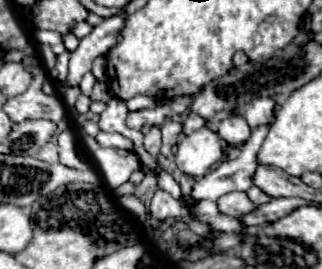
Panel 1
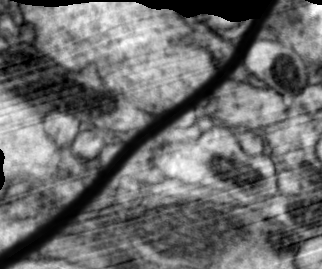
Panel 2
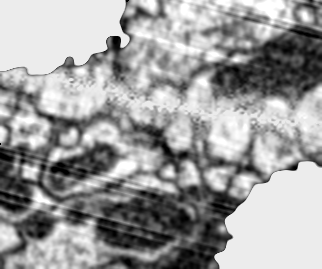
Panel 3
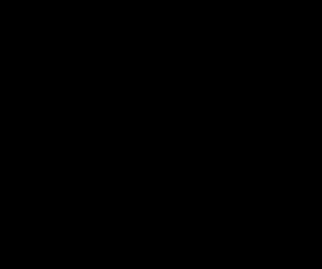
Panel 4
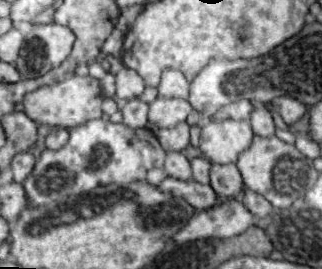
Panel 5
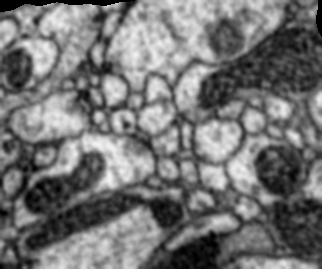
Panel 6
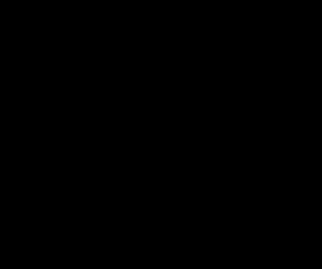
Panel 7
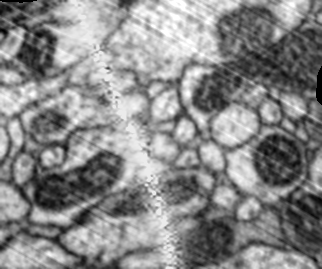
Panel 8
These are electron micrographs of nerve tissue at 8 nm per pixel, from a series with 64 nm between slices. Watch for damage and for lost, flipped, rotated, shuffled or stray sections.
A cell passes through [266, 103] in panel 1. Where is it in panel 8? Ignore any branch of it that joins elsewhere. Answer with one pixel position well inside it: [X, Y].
[293, 106]

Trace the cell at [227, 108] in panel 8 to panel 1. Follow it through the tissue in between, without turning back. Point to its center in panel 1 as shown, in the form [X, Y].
[201, 151]

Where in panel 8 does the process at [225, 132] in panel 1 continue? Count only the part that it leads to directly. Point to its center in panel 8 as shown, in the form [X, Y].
[270, 110]

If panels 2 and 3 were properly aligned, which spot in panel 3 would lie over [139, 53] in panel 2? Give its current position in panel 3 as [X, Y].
[193, 29]

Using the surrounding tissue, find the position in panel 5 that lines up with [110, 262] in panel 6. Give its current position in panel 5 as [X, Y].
[112, 252]

